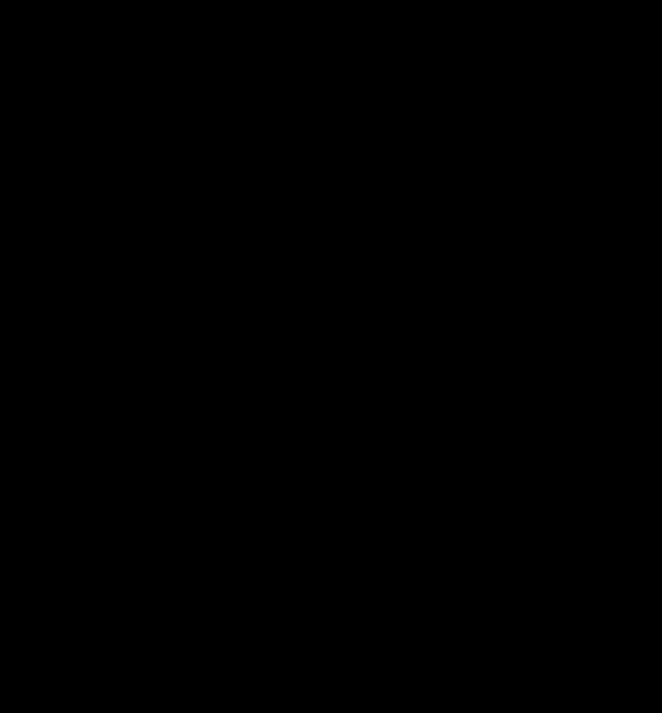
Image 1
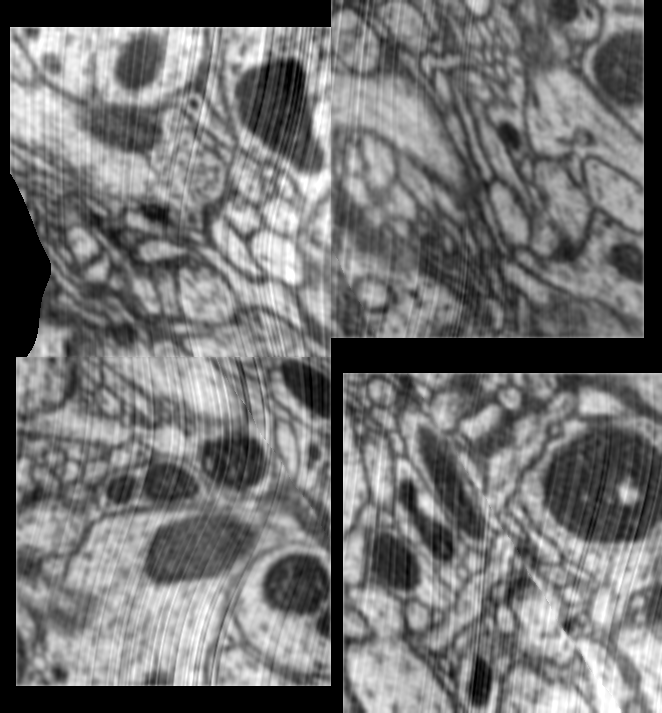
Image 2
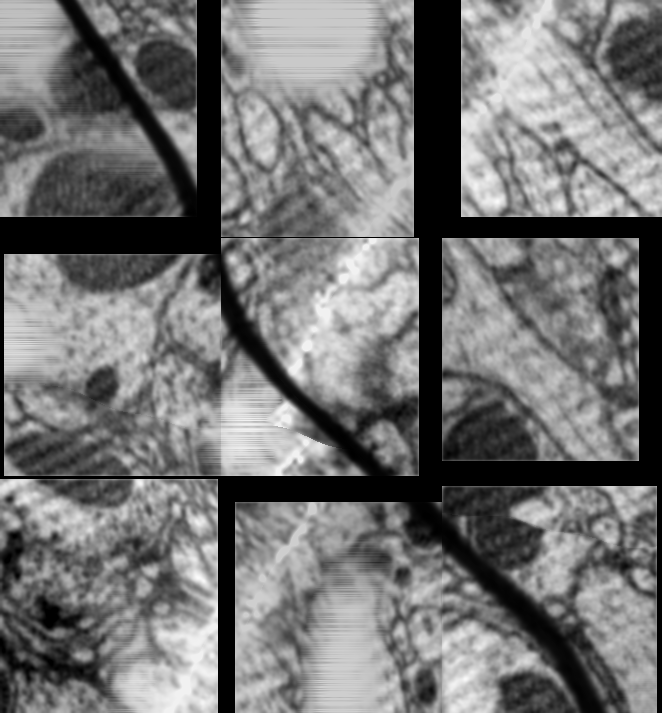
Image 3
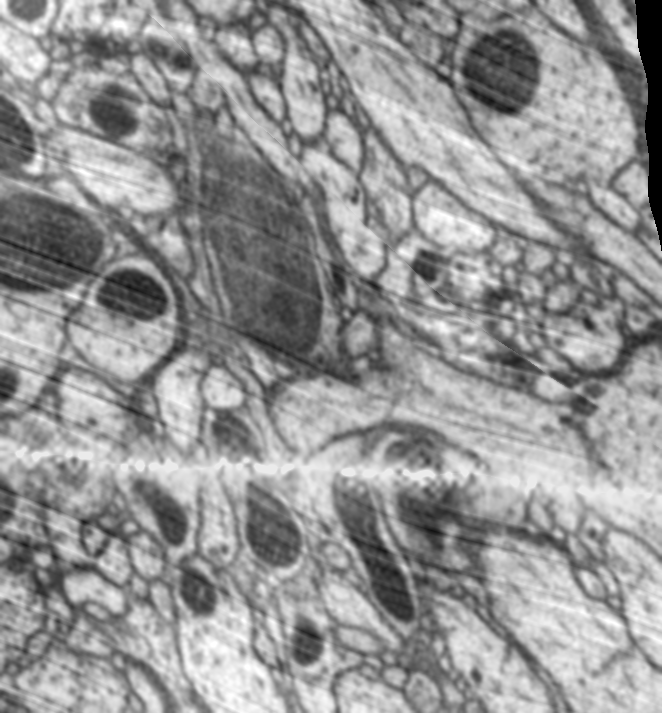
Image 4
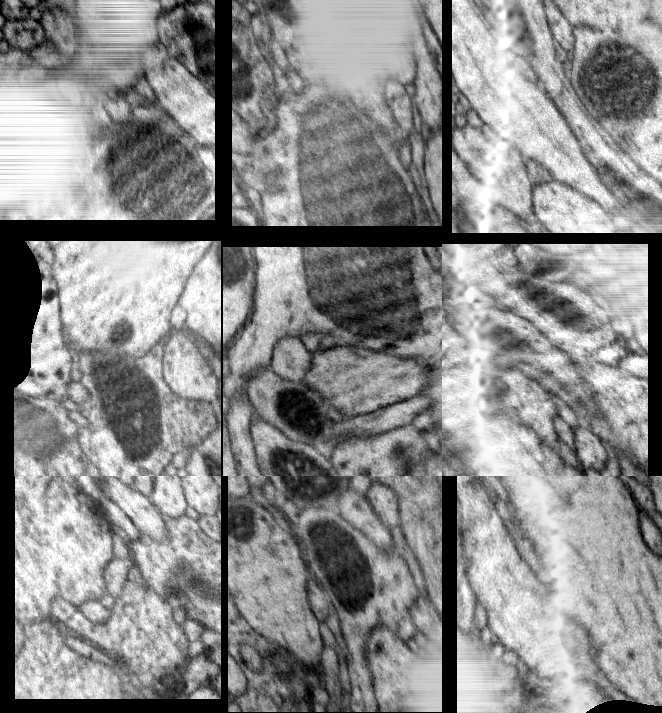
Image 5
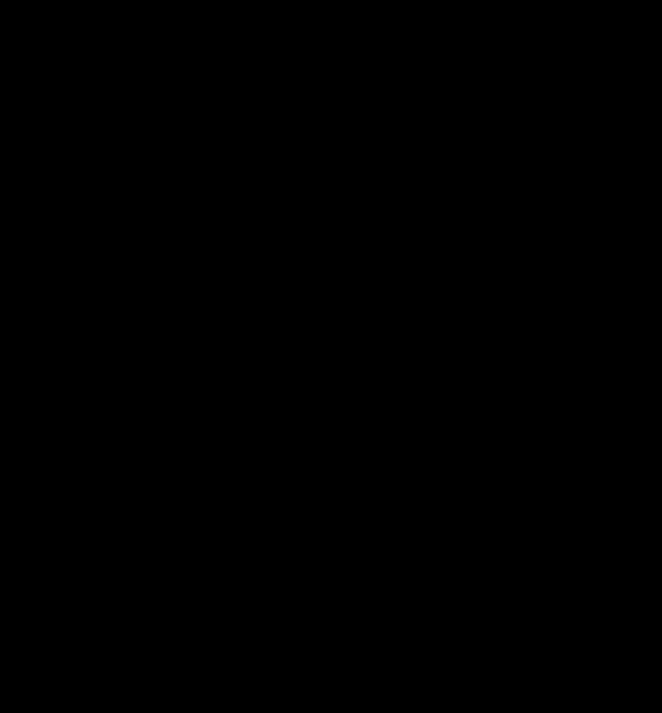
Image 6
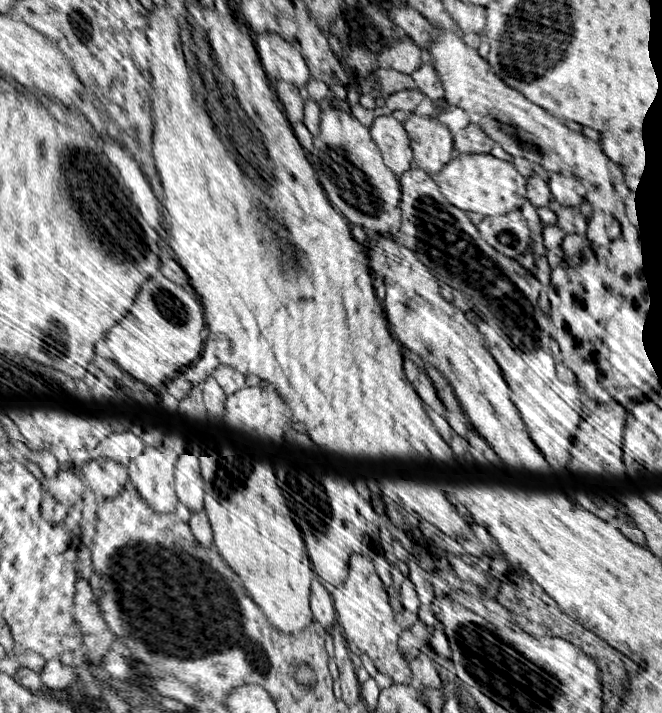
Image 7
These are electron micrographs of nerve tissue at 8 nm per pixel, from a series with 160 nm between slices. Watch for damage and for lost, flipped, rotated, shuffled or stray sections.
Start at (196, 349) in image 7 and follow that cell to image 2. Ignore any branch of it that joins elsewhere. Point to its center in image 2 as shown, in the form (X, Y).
(294, 607)

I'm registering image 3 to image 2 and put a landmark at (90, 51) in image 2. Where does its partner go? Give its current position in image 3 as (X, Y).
(87, 411)

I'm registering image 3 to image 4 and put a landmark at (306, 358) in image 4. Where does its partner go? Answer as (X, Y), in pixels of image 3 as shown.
(372, 310)

